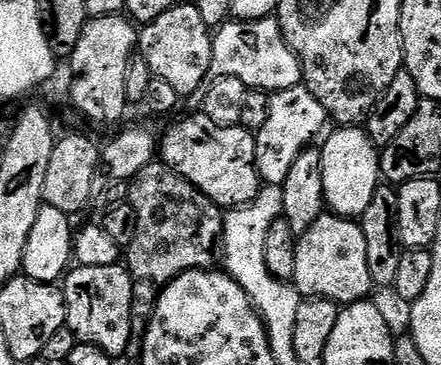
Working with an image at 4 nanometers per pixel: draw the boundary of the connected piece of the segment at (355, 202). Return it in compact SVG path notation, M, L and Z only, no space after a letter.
M335 128L326 135L327 143L321 146L323 159L321 172L325 180L326 209L333 214L340 214L342 218L362 219L365 208L373 200L373 192L381 184L381 154L371 137L363 128Z

